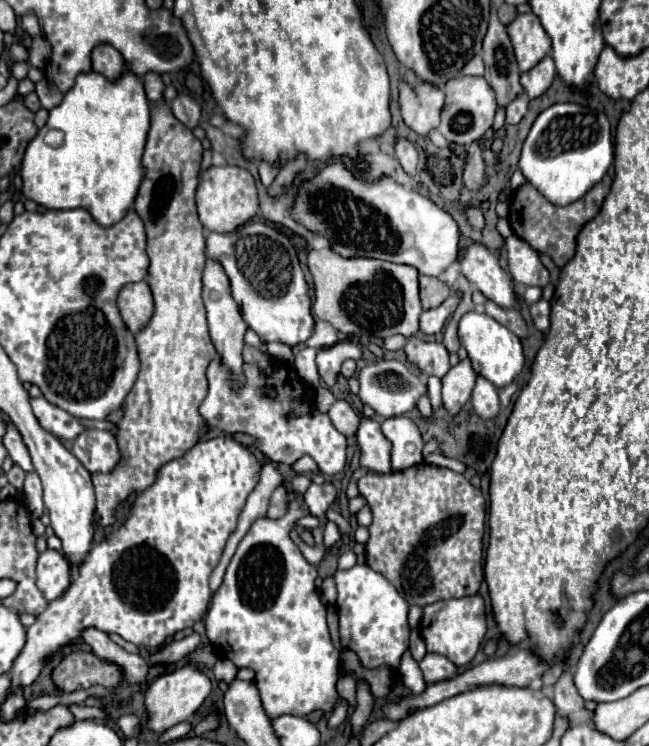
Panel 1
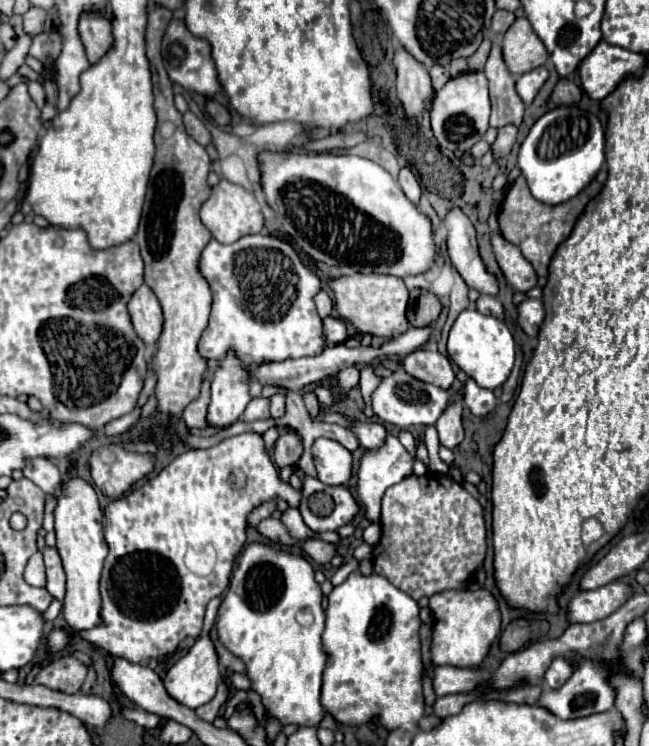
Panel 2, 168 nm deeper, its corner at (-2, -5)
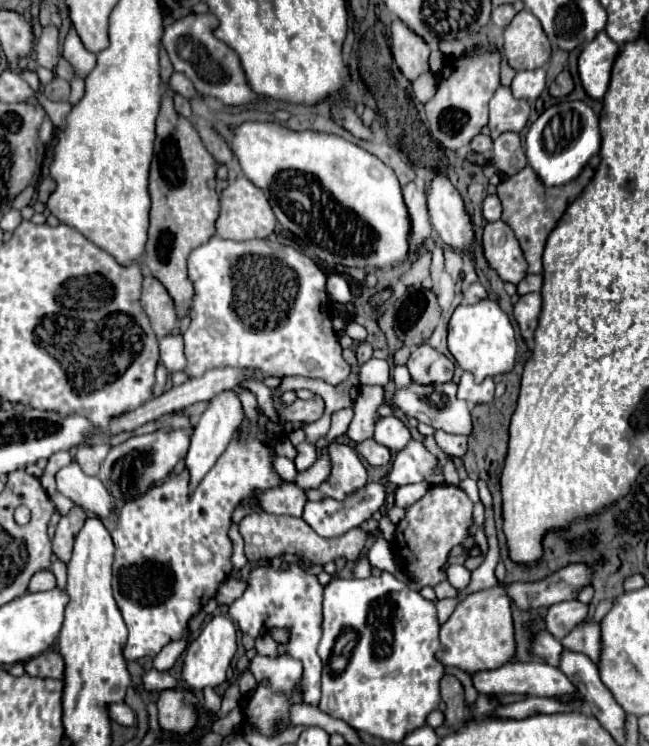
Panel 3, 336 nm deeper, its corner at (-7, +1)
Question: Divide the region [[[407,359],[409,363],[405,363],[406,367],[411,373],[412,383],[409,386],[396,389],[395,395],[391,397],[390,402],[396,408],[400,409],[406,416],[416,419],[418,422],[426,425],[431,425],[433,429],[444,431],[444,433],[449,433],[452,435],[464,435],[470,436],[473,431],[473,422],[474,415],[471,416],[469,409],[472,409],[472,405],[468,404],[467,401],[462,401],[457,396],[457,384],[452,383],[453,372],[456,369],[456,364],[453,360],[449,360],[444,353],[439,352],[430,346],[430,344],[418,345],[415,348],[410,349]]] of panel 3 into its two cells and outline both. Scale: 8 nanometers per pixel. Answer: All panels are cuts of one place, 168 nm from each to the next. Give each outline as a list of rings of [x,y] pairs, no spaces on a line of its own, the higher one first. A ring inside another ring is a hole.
[[[430,344],[425,345],[418,345],[415,348],[410,349],[409,354],[407,355],[407,359],[409,363],[405,363],[406,367],[411,373],[412,381],[419,383],[421,385],[432,385],[432,384],[441,384],[447,383],[452,381],[453,379],[453,372],[456,369],[456,364],[453,360],[449,360],[444,353],[439,352],[430,346]]]
[[[449,381],[441,384],[421,385],[412,382],[409,386],[396,390],[390,402],[395,408],[398,407],[406,416],[414,418],[420,423],[431,425],[433,429],[444,431],[444,433],[464,436],[472,434],[474,415],[471,416],[471,413],[469,413],[472,405],[458,398],[456,383]]]

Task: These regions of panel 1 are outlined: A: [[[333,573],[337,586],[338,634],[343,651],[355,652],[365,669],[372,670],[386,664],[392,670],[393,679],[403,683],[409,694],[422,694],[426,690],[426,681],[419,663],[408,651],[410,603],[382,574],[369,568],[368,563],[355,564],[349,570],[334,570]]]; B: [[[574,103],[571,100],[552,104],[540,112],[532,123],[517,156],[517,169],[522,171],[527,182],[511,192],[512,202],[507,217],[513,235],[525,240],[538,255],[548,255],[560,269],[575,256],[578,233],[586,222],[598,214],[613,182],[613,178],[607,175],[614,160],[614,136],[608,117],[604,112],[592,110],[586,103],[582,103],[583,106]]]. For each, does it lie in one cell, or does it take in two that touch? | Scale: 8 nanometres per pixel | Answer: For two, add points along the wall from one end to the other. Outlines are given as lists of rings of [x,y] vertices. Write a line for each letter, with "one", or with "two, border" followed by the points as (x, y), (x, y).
A: two, border (407, 648), (401, 655), (398, 668), (399, 680)
B: two, border (606, 175), (578, 199), (564, 205), (552, 203), (527, 182)

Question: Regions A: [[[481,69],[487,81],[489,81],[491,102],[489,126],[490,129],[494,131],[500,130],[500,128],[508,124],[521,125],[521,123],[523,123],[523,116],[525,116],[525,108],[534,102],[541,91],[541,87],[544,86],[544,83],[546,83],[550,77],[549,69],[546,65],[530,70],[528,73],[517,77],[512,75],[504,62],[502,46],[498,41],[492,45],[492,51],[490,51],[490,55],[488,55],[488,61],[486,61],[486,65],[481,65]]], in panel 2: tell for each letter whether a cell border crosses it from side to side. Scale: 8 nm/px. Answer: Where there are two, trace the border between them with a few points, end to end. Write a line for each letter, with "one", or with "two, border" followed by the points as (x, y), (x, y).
A: two, border (516, 77), (514, 88), (525, 107)

